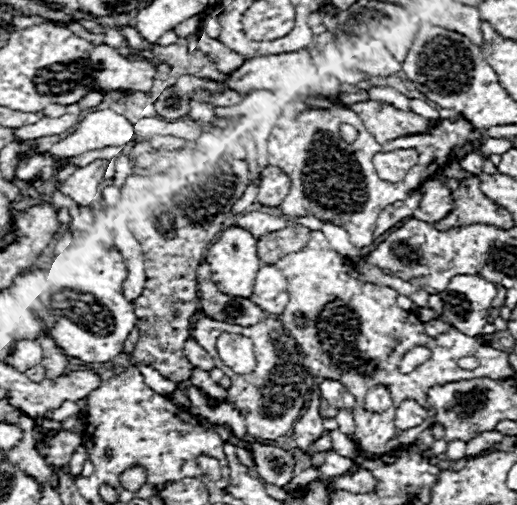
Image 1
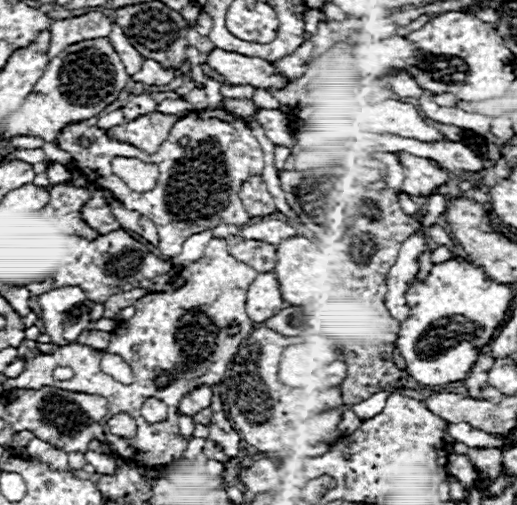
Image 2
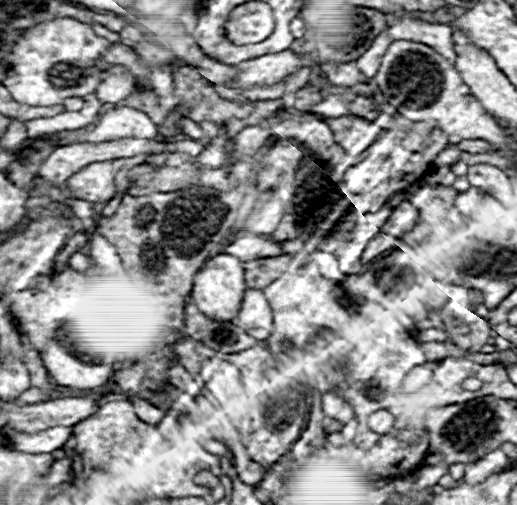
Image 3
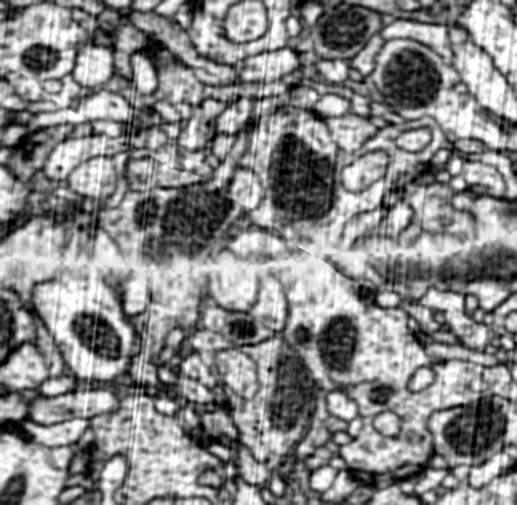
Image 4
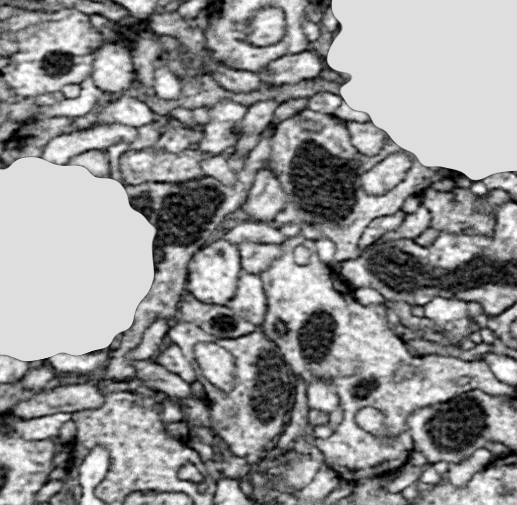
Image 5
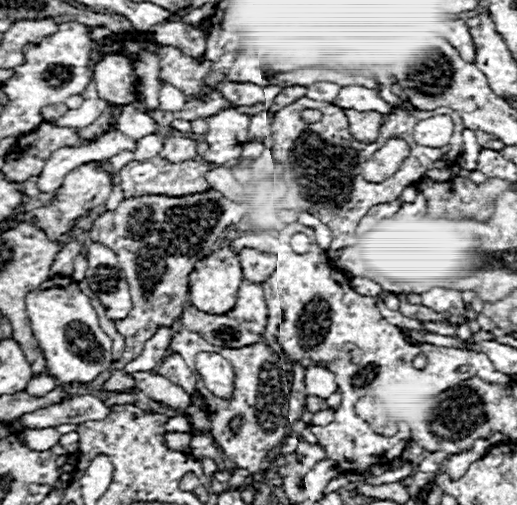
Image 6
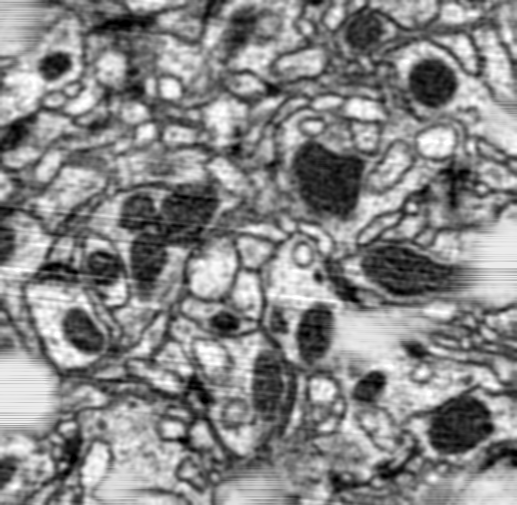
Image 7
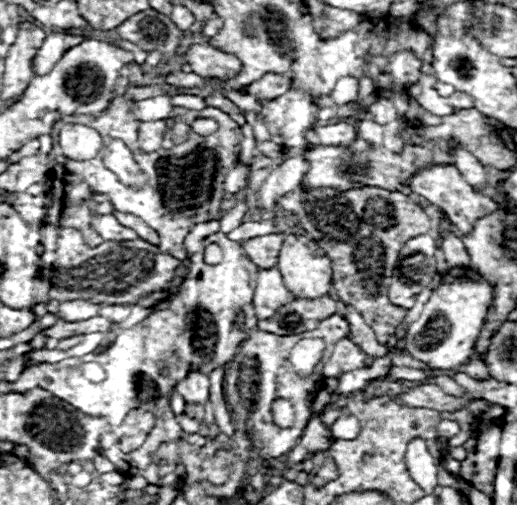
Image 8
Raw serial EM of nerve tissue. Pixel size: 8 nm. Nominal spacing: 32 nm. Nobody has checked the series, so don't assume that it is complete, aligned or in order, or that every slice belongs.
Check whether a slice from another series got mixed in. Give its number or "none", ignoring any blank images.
none

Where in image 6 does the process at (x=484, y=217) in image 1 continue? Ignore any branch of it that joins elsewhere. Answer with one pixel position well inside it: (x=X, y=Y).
(x=460, y=199)

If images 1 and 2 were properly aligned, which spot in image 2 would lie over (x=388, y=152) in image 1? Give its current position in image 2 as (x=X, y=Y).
(x=144, y=162)

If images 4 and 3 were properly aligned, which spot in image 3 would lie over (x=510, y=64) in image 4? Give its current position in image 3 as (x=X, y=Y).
(x=514, y=65)

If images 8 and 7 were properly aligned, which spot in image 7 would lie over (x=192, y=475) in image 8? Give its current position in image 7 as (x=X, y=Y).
(x=324, y=475)

